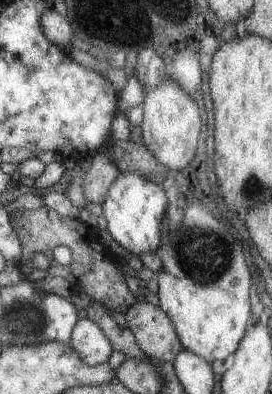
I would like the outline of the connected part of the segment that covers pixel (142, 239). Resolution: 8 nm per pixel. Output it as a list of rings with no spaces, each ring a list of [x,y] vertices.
[[[120,172],[109,185],[100,206],[107,232],[121,248],[133,256],[141,255],[143,252],[156,252],[159,247],[159,228],[161,228],[161,220],[166,215],[165,208],[167,208],[167,198],[161,186],[157,186],[157,183],[151,182],[138,172]]]

